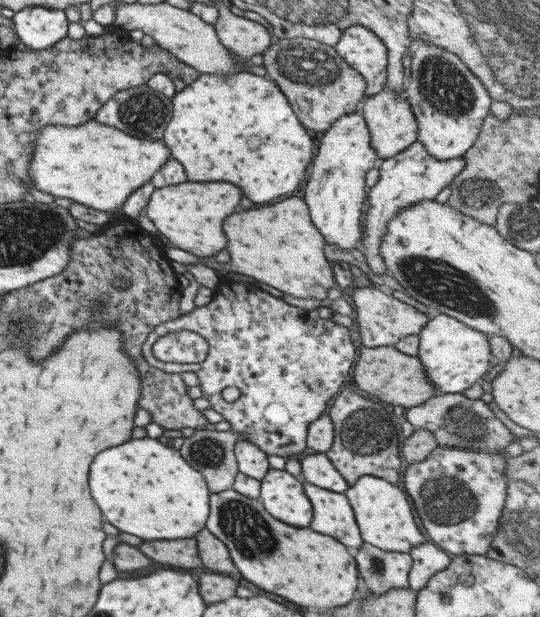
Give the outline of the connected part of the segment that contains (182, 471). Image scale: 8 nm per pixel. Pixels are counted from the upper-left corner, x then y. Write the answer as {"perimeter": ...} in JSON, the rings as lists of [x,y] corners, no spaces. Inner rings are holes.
{"perimeter":[[[147,436],[129,439],[127,443],[97,453],[97,457],[89,465],[89,493],[105,521],[109,521],[119,531],[131,533],[145,541],[193,537],[205,525],[208,516],[209,490],[199,470],[189,467],[185,459],[181,459],[181,454],[172,447]]]}

